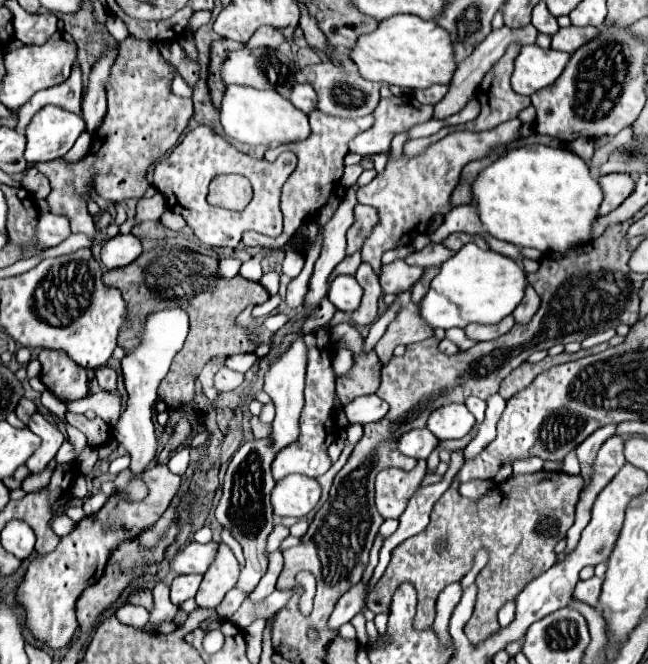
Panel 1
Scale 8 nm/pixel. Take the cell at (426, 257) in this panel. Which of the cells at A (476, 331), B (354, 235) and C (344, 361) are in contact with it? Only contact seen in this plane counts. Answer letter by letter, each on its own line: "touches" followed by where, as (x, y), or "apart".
A: apart
B: apart
C: apart

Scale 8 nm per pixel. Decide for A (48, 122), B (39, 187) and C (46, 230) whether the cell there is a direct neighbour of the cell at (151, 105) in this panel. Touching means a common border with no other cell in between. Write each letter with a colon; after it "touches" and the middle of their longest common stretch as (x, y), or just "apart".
A: touches (47, 160)
B: touches (46, 178)
C: touches (66, 216)

